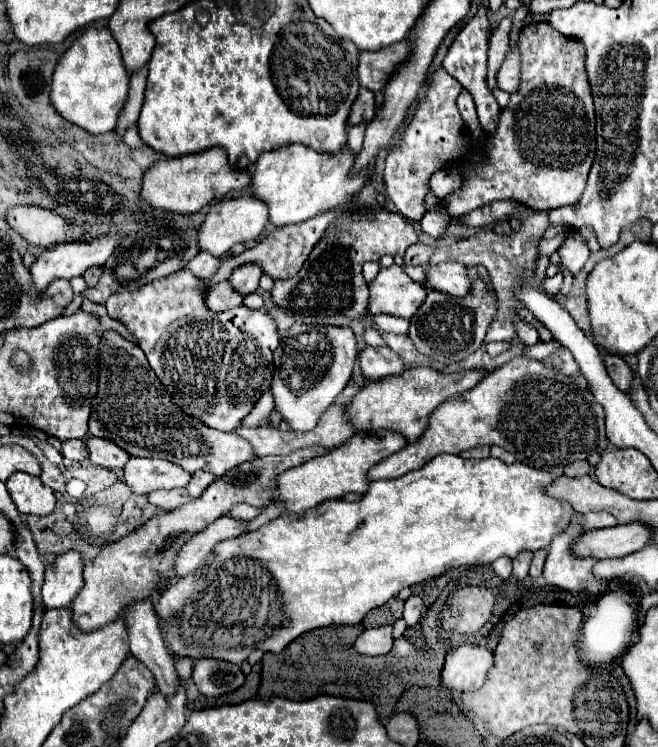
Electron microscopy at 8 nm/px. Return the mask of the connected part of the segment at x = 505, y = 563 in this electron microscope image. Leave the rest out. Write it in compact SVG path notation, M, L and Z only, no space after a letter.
M502 556L502 558L498 558L498 560L494 560L492 562L492 568L494 568L494 572L500 576L500 578L510 578L510 574L512 574L512 560L510 558L506 558L506 556Z

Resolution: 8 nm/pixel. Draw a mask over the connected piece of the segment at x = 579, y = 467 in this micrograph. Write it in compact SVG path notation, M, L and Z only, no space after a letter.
M580 460L580 462L576 462L576 464L568 464L568 466L564 468L564 474L566 474L566 476L572 476L572 478L584 476L584 474L588 474L588 472L590 472L590 464L588 464L586 460Z

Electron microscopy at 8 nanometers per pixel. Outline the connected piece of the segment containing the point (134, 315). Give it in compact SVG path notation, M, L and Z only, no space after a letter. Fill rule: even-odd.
M188 268L178 270L166 278L144 284L136 290L114 292L106 300L108 316L120 320L128 332L134 336L136 344L144 350L154 374L160 378L172 400L188 412L188 416L198 418L208 428L222 432L234 432L242 420L250 414L258 398L270 388L274 364L272 354L280 344L276 322L270 314L262 310L250 310L246 306L212 312L206 306L206 280L196 278Z

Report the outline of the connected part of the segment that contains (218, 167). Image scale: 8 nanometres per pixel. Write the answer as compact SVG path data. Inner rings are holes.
M210 148L200 154L186 154L186 156L178 156L178 158L160 158L144 174L140 198L162 210L192 214L192 212L202 210L212 200L222 198L222 196L230 194L232 190L244 190L248 186L250 186L248 170L230 166L224 148Z

